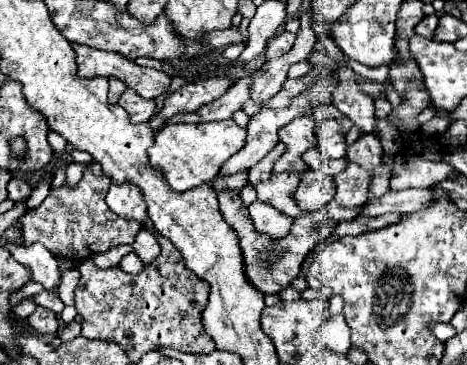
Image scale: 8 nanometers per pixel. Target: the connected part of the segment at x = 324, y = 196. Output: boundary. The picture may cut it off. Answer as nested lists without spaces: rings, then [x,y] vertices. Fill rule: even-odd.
[[[306,171],[294,193],[294,199],[302,211],[316,211],[322,205],[326,205],[334,197],[334,193],[334,177],[328,177],[320,171]]]

